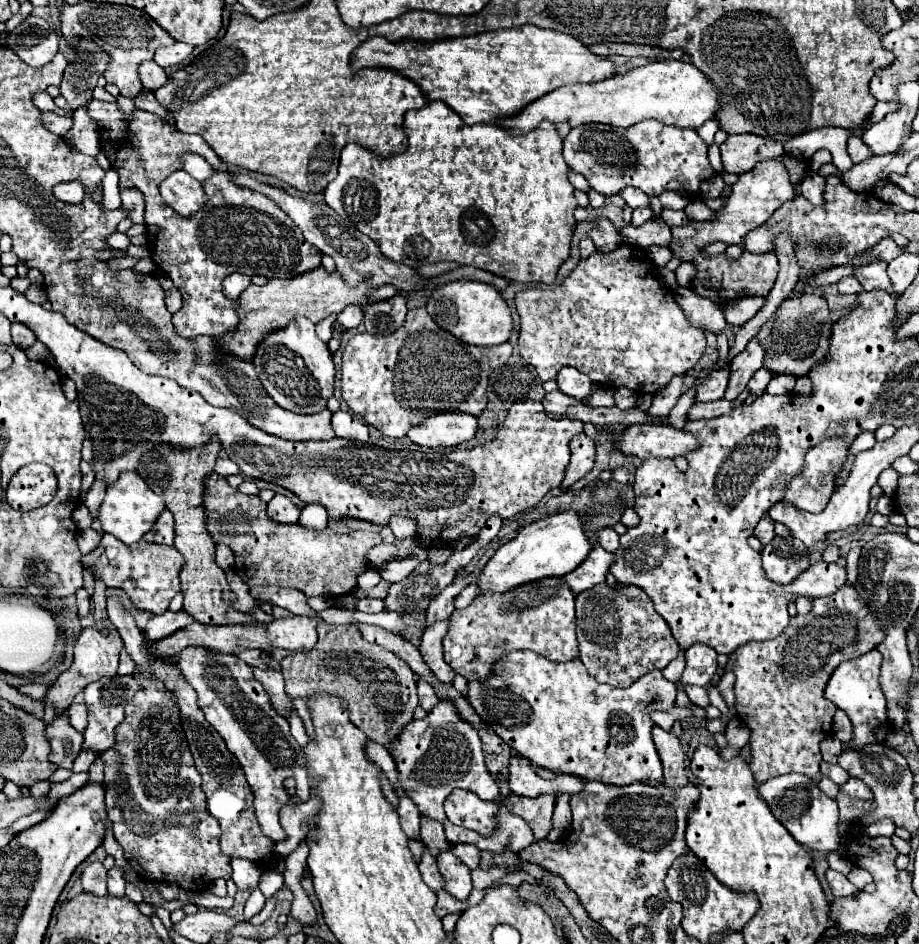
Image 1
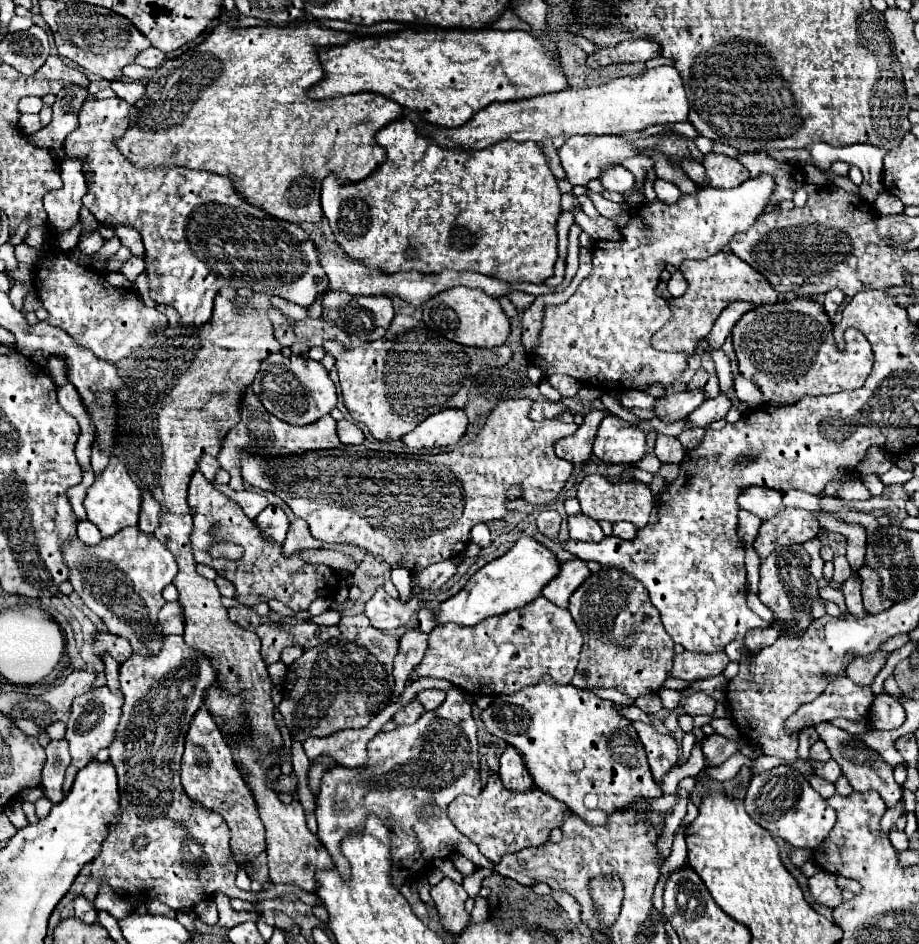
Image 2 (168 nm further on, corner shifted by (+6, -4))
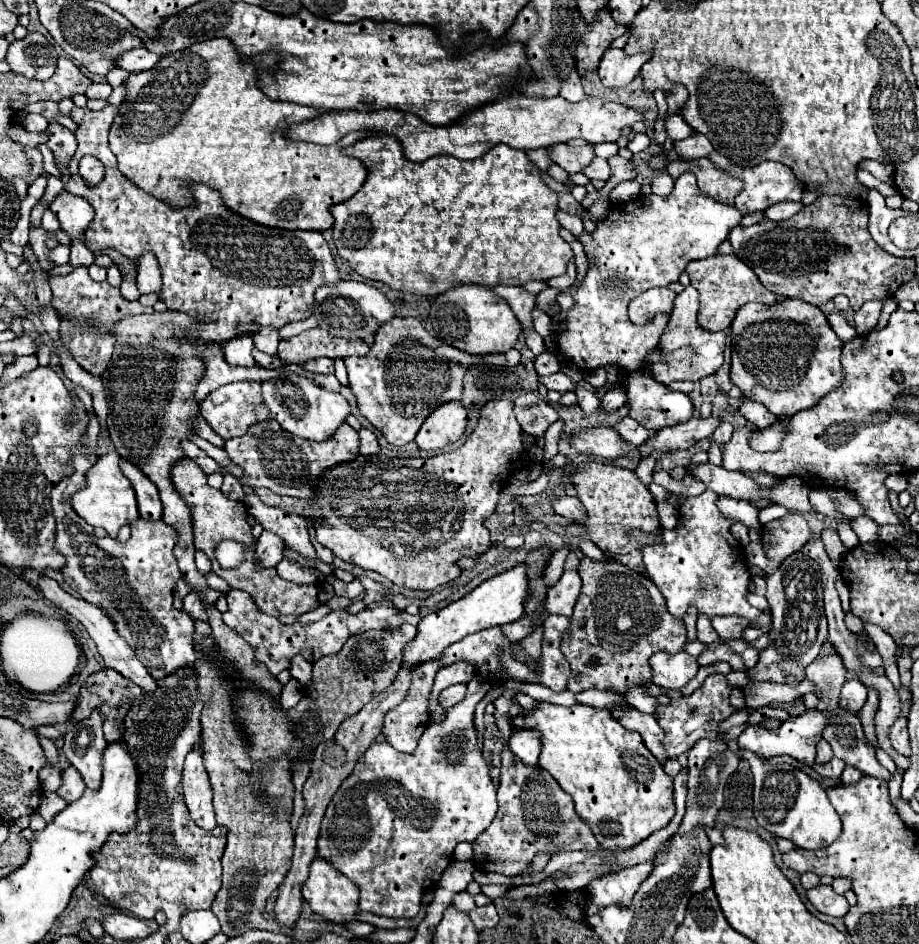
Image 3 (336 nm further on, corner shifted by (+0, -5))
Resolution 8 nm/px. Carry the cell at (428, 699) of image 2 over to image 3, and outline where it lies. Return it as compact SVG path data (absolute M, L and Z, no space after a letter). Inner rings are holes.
M452 685L438 695L438 701L444 709L448 709L448 707L456 705L460 699L464 699L464 695L466 695L466 685Z

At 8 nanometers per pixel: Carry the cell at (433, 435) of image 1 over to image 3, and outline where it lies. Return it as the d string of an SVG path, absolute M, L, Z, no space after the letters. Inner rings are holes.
M448 401L422 423L414 441L420 449L442 449L464 435L466 423L464 405L460 401Z

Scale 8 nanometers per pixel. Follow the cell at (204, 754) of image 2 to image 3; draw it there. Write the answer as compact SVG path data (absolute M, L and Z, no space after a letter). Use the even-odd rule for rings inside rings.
M200 745L194 747L186 757L182 771L182 787L186 807L194 823L204 829L214 829L216 821L212 811L212 787L204 769L204 751Z

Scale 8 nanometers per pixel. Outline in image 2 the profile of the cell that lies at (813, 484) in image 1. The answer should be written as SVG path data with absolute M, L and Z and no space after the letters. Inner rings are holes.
M784 508L782 514L762 522L758 538L754 540L754 550L760 558L760 564L780 546L802 544L816 538L820 526L812 512L800 508Z

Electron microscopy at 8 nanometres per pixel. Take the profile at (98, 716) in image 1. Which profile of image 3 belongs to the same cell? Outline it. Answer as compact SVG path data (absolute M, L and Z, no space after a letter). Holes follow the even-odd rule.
M96 707L88 719L74 723L74 727L64 735L64 753L90 789L100 787L102 753L108 747L102 725L102 707Z

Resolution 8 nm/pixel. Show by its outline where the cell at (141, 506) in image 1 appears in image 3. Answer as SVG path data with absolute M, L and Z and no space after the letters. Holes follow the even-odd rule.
M116 451L102 455L94 463L94 467L86 473L86 485L78 493L74 493L70 501L74 511L82 515L82 519L86 519L92 527L104 527L110 537L116 537L122 525L128 525L140 517L132 483L120 471L120 455L116 455Z

